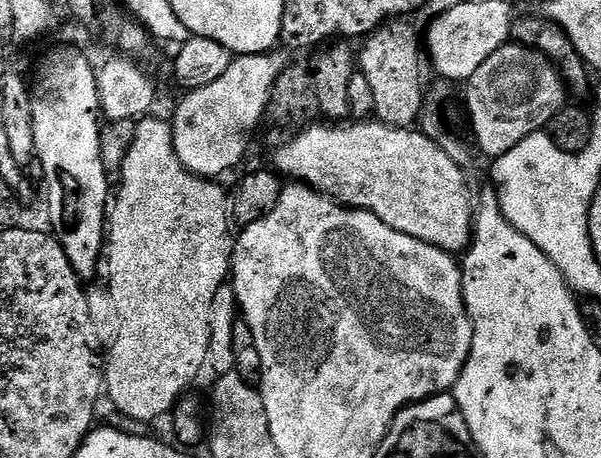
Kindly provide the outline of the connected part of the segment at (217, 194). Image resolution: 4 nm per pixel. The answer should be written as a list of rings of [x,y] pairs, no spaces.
[[[141,118],[136,124],[137,133],[134,134],[133,144],[130,145],[129,155],[126,157],[118,180],[120,196],[117,199],[115,196],[114,206],[110,211],[110,222],[106,227],[106,267],[108,263],[106,286],[112,292],[114,305],[118,305],[118,317],[120,318],[118,337],[110,345],[109,351],[112,352],[107,352],[106,355],[106,395],[112,400],[117,411],[121,411],[126,417],[142,421],[145,425],[152,425],[155,419],[162,418],[164,414],[167,416],[184,398],[186,392],[191,388],[188,386],[199,377],[200,370],[205,370],[210,345],[210,317],[212,316],[214,293],[218,293],[218,289],[225,286],[226,280],[229,278],[234,250],[234,235],[228,232],[231,227],[234,227],[229,192],[227,195],[219,187],[221,185],[219,182],[204,179],[201,175],[190,173],[184,168],[182,161],[178,161],[178,153],[174,149],[171,122],[164,120],[163,123],[160,119],[152,118]]]

